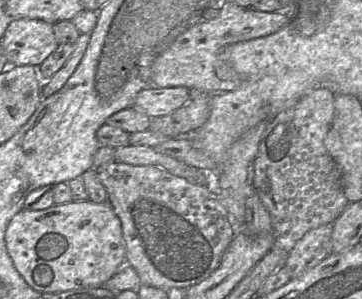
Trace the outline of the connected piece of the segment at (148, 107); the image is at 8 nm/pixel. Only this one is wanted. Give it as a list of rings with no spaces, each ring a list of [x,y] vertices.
[[[149,87],[139,93],[132,107],[150,118],[163,117],[186,105],[192,95],[186,87]]]

